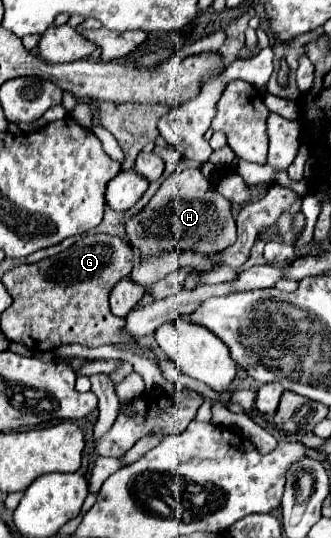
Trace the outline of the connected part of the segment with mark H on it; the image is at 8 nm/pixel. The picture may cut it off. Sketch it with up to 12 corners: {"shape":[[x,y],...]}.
{"shape":[[177,170],[127,222],[141,258],[235,242],[231,204]]}

